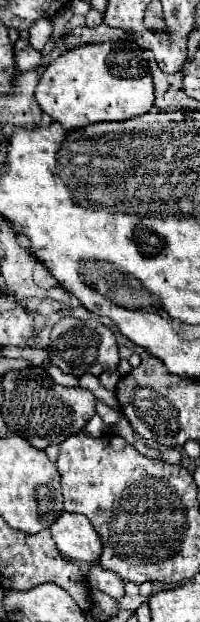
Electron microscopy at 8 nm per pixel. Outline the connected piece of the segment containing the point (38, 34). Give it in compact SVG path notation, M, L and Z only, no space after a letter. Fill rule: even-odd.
M36 20L30 28L28 28L28 34L30 34L30 44L38 50L44 48L44 44L50 40L50 34L52 34L52 26L50 26L50 20Z

